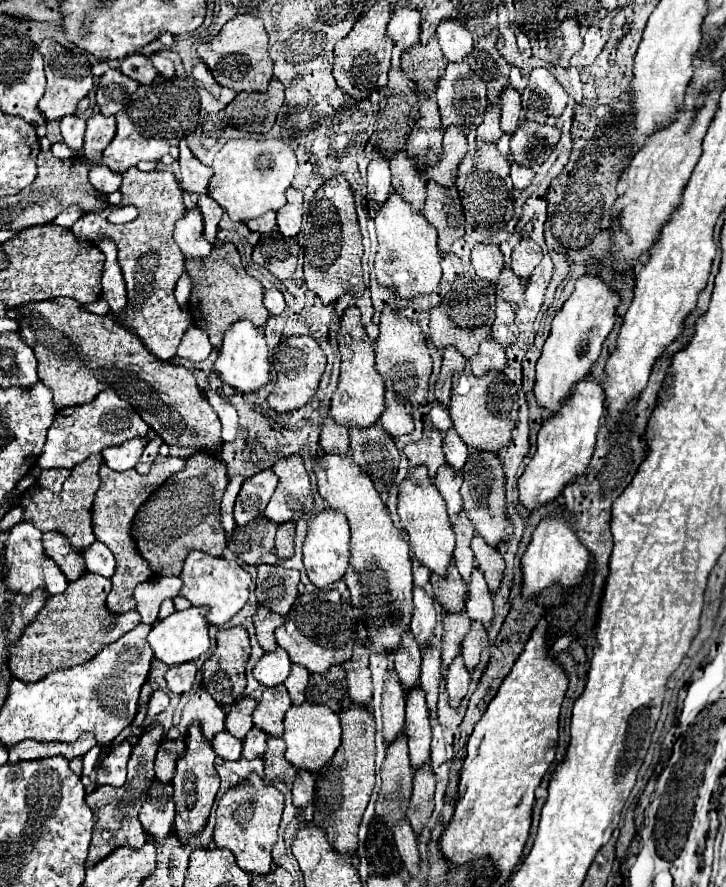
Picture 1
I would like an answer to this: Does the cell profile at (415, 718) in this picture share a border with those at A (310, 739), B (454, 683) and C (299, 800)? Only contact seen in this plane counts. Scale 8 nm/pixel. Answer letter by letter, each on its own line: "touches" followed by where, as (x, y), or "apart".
A: apart
B: apart
C: apart

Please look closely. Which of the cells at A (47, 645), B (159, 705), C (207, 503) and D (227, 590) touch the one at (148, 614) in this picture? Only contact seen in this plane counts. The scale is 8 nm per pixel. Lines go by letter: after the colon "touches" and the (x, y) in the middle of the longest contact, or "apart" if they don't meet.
A: touches (139, 615)
B: apart
C: touches (166, 575)
D: touches (181, 585)

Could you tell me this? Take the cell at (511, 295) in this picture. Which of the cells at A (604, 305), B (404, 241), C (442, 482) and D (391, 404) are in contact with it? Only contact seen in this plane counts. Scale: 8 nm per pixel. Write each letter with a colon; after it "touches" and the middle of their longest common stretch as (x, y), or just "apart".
A: apart
B: apart
C: apart
D: apart

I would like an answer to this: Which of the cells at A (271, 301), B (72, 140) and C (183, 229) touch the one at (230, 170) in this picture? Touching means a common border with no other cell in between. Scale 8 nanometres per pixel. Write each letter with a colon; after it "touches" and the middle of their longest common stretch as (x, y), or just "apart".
A: apart
B: apart
C: apart

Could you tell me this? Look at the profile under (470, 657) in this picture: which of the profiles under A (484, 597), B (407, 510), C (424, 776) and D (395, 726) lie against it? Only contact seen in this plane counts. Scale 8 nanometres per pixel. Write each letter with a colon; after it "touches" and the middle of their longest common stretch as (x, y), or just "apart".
A: touches (480, 622)
B: apart
C: apart
D: apart

